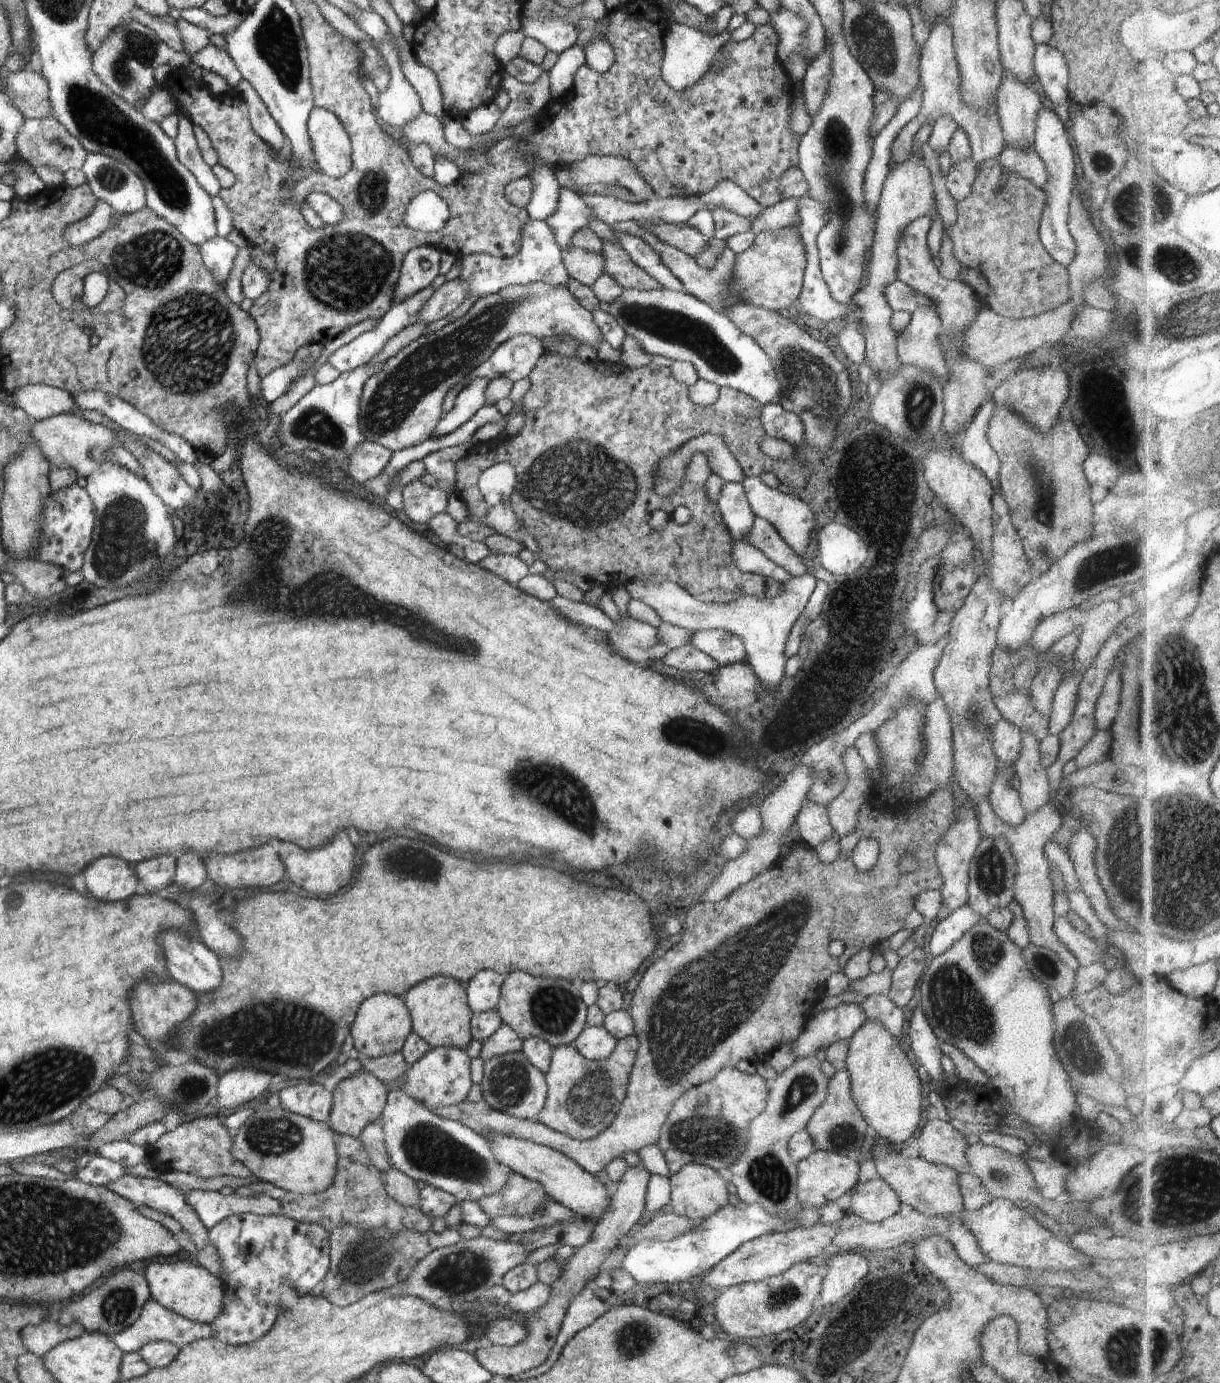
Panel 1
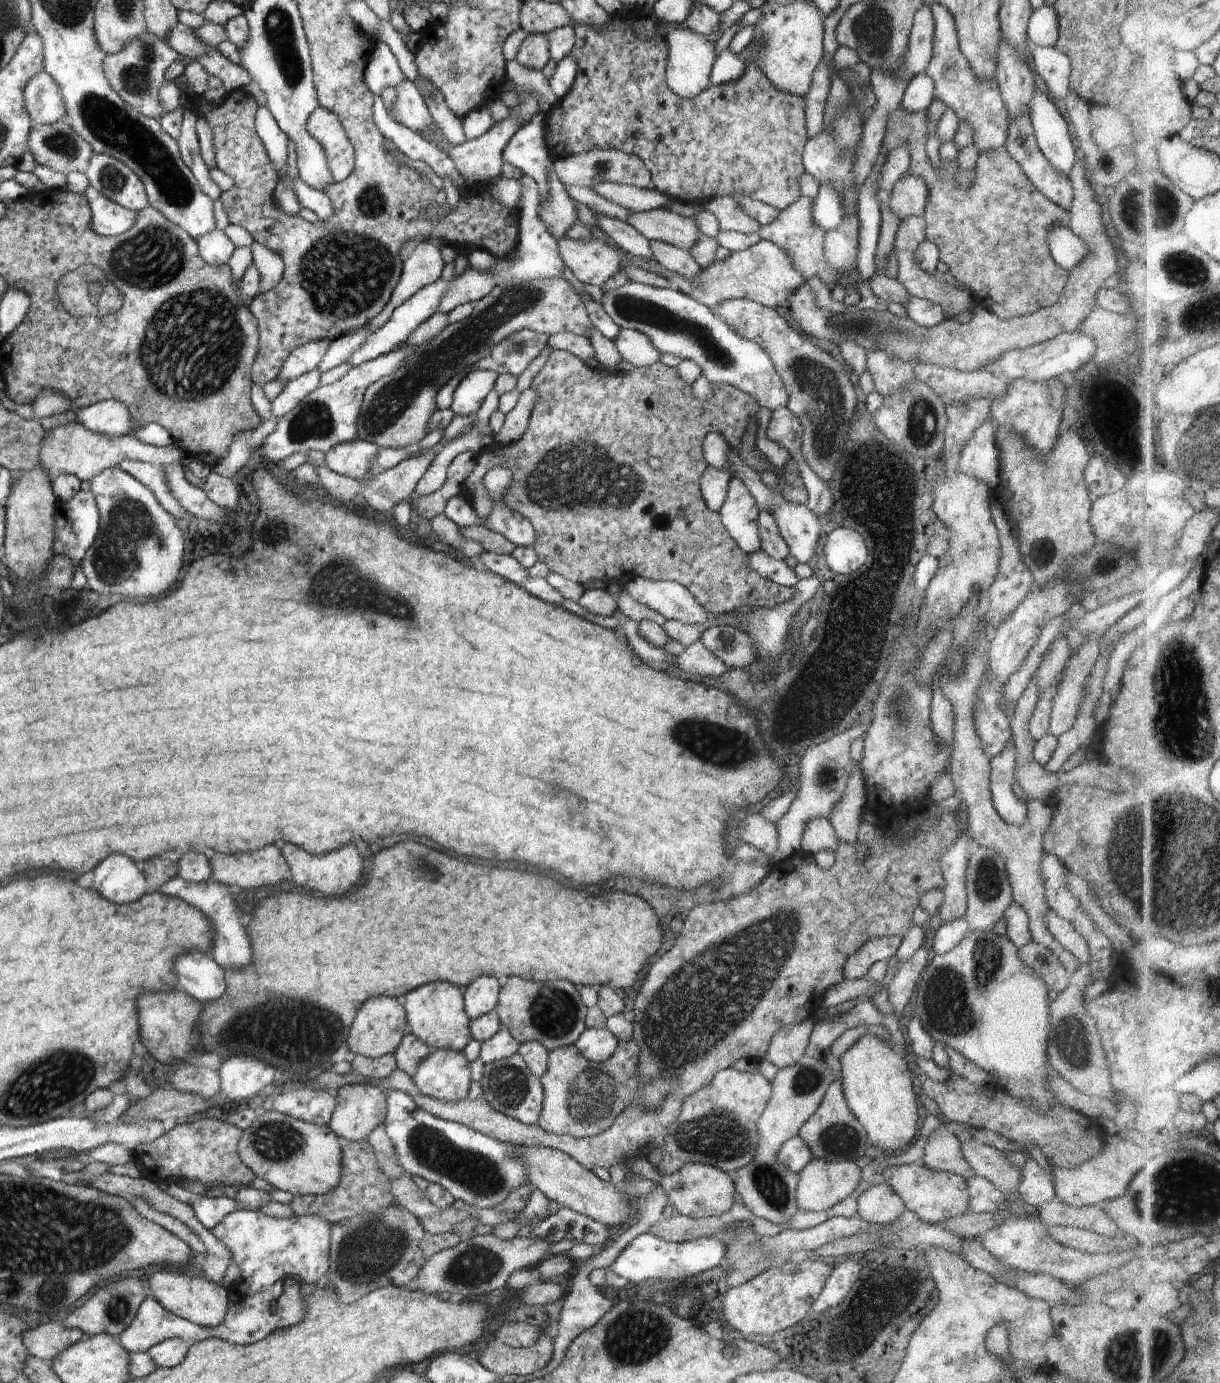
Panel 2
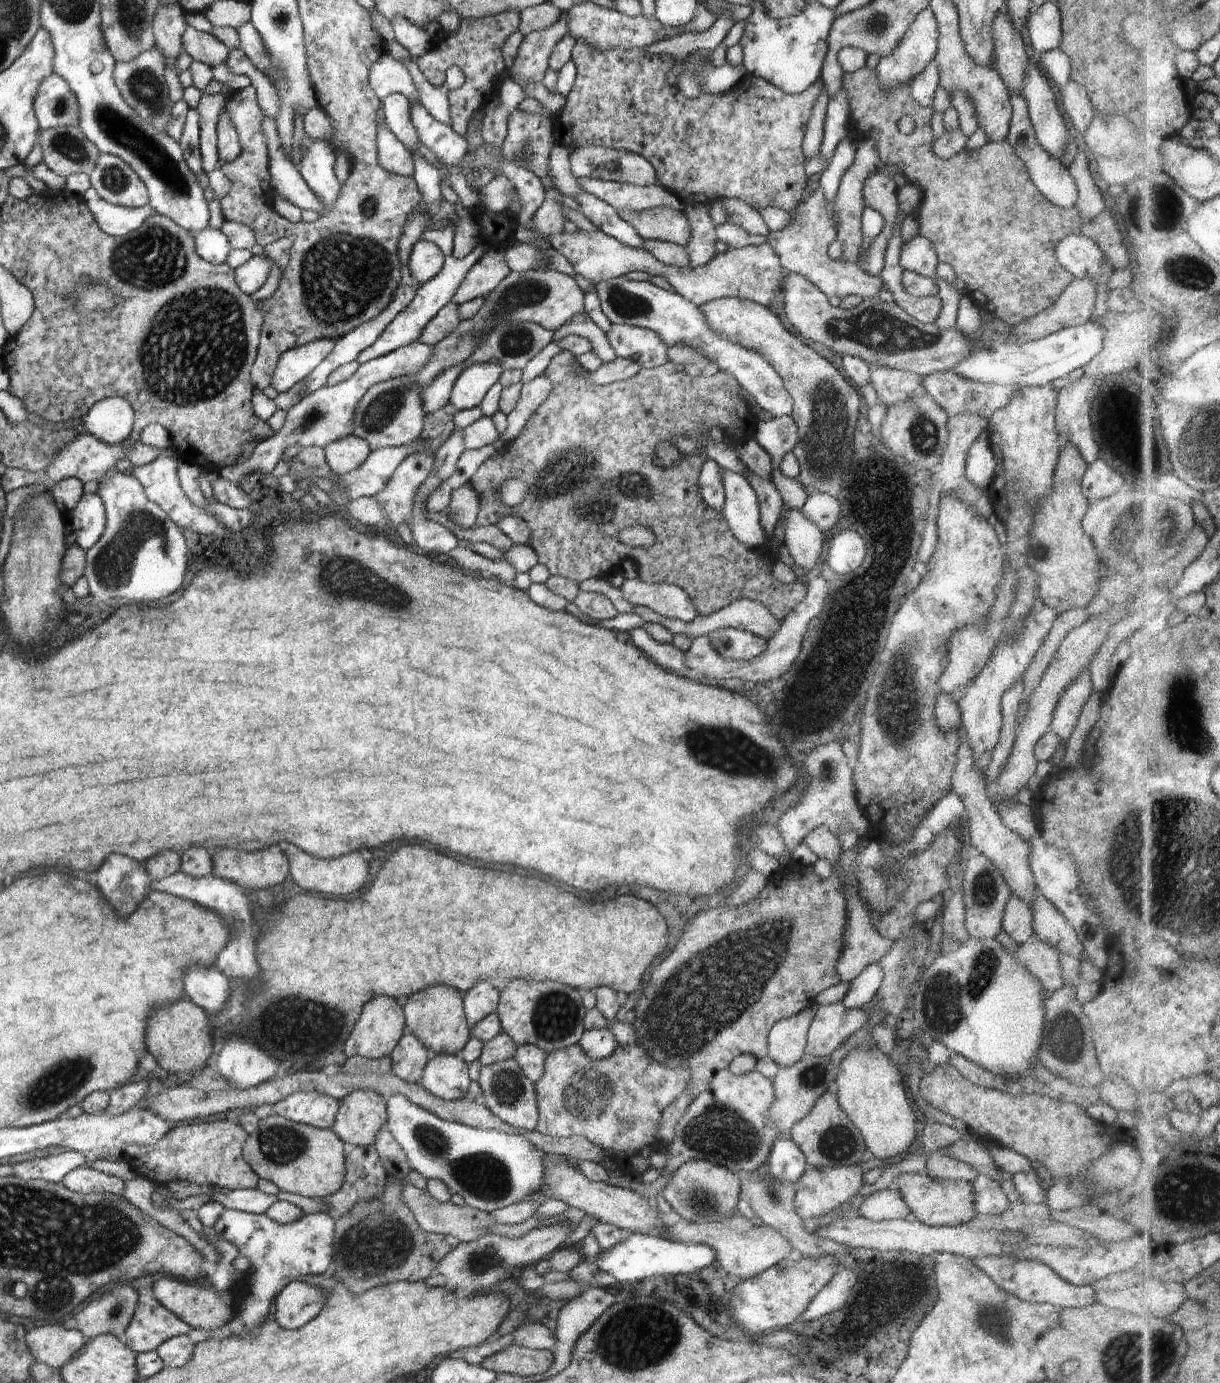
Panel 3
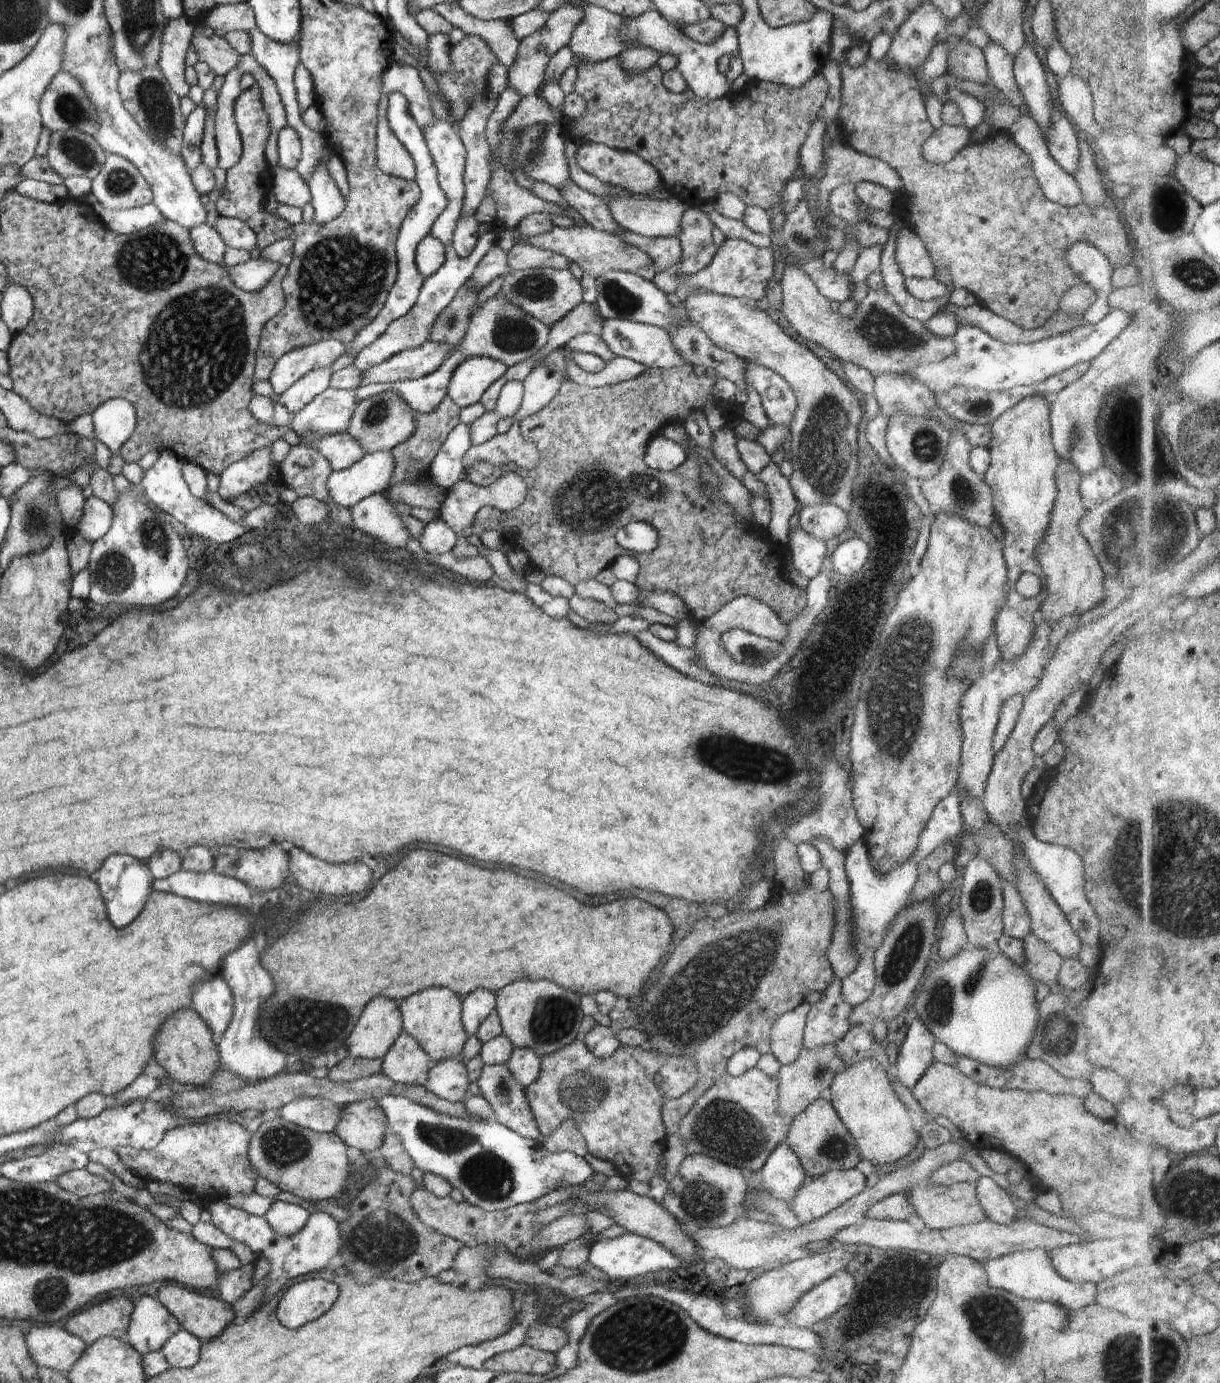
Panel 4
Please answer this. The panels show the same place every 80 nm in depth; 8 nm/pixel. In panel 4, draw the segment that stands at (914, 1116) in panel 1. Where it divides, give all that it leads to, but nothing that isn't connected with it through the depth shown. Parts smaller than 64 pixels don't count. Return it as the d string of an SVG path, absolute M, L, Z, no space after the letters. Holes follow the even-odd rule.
M874 1059L863 1060L859 1063L847 1065L843 1072L838 1072L834 1077L832 1088L830 1088L830 1102L834 1110L838 1112L844 1128L854 1136L856 1150L860 1155L870 1160L874 1166L886 1166L894 1164L902 1158L906 1158L914 1150L919 1135L912 1127L912 1120L908 1114L908 1108L900 1101L894 1087L890 1083L889 1076L881 1064Z

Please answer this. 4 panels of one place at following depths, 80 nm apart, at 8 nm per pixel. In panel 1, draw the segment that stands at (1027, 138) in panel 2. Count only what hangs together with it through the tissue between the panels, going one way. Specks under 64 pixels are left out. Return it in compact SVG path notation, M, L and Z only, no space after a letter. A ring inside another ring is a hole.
M1006 145L998 156L1000 164L1008 171L1014 171L1021 178L1029 179L1043 191L1047 187L1048 171L1034 147L1023 151L1014 145Z

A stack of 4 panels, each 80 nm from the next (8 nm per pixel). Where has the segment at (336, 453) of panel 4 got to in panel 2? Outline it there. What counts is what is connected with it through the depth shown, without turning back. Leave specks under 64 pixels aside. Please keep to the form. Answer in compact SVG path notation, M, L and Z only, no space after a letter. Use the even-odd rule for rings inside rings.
M358 439L330 448L324 462L331 472L364 481L370 476L370 468L378 452L380 448L376 444Z

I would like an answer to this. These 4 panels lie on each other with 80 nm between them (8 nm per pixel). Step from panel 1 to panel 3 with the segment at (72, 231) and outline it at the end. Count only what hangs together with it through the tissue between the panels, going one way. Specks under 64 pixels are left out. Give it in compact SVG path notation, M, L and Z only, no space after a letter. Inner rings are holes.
M94 188L85 193L84 200L97 227L112 237L122 237L137 230L154 212L149 205L142 208L115 206L102 200Z

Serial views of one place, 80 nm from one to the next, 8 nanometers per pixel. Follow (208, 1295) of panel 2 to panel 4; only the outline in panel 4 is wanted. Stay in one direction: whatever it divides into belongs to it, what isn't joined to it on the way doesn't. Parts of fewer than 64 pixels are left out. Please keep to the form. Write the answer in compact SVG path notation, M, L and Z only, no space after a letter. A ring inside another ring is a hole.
M164 1281L164 1286L158 1290L155 1298L168 1309L172 1316L175 1316L182 1329L186 1329L198 1338L215 1339L226 1327L238 1321L230 1303L200 1294L200 1291L182 1286L176 1281Z

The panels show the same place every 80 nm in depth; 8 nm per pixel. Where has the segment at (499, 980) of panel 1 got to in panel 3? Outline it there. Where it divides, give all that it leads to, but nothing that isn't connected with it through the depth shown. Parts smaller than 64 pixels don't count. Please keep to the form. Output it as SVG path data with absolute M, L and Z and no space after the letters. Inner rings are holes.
M480 982L474 988L462 992L462 1001L468 1027L486 1018L490 1014L497 1013L500 992L488 982Z

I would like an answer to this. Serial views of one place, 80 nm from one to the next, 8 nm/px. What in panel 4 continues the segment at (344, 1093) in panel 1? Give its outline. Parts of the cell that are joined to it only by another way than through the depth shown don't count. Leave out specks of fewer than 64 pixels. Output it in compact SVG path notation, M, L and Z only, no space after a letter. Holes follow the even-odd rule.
M362 1098L341 1108L335 1134L346 1147L358 1148L363 1154L377 1154L389 1129L384 1110L374 1098Z

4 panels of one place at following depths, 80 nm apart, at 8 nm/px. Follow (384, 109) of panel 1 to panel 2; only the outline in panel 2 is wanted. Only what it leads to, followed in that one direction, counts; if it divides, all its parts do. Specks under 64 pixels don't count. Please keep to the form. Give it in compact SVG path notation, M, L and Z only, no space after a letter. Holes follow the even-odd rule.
M402 80L394 88L394 102L387 113L394 122L410 128L421 137L424 136L432 144L448 142L444 132L436 128L437 125L427 110L422 94L418 92L418 88L415 88L412 82Z

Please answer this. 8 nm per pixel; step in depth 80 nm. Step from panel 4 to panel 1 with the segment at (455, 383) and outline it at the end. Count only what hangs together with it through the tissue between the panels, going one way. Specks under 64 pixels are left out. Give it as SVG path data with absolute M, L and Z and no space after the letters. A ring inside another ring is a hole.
M478 377L467 383L456 396L452 410L441 416L431 438L446 436L462 426L464 422L468 422L485 405L485 390L490 381L487 378Z

